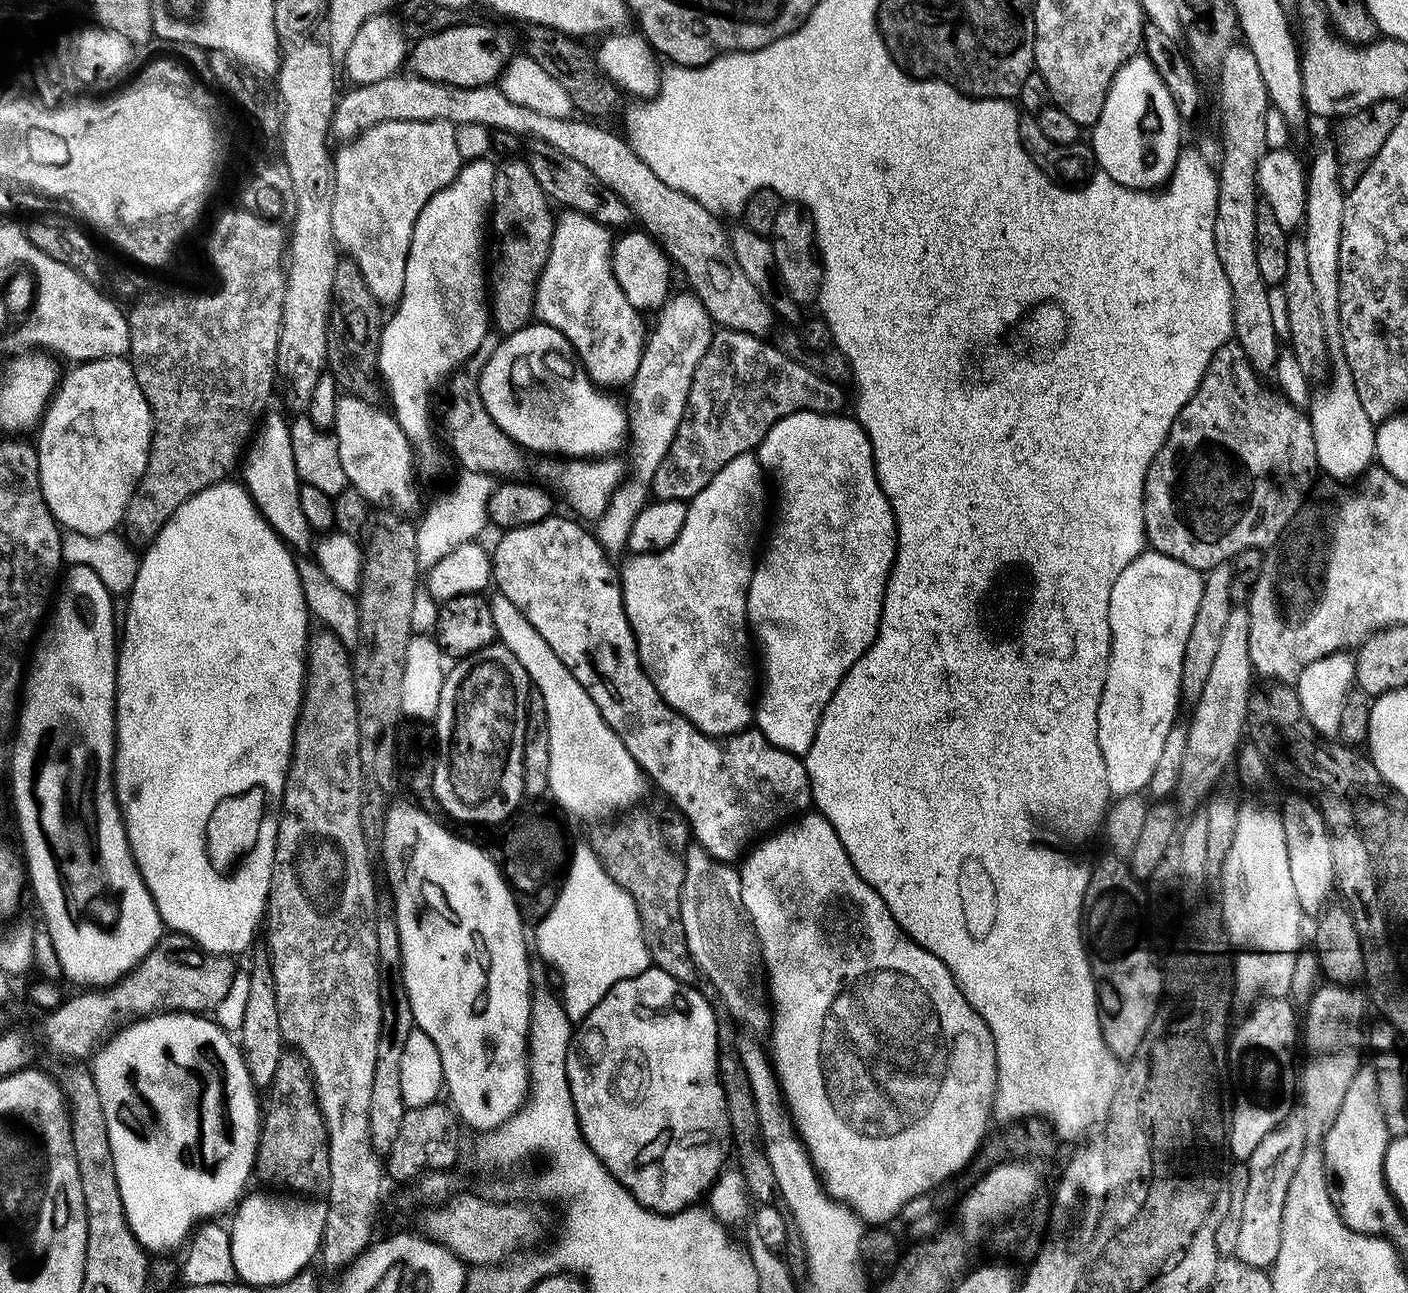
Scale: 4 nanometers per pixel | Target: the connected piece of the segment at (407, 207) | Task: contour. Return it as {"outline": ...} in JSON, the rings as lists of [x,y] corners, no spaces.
{"outline":[[[387,120],[361,132],[355,140],[336,148],[337,174],[333,234],[337,245],[356,261],[366,284],[381,305],[392,304],[406,291],[406,262],[418,214],[438,190],[460,173],[462,161],[454,142],[454,127],[446,120]]]}

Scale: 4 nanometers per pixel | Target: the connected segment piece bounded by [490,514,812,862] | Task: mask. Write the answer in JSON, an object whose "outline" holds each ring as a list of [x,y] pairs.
{"outline":[[[553,514],[542,522],[534,522],[533,524],[522,526],[521,528],[507,529],[507,531],[501,535],[504,537],[497,542],[496,549],[493,547],[490,552],[494,588],[496,584],[495,591],[501,596],[510,598],[510,602],[514,602],[514,606],[518,606],[518,610],[522,610],[522,614],[526,614],[526,622],[530,622],[530,626],[534,626],[534,630],[538,630],[538,634],[542,634],[542,638],[546,638],[546,646],[550,646],[550,650],[554,650],[554,654],[558,654],[558,658],[561,662],[568,667],[570,674],[574,674],[574,678],[578,678],[578,682],[586,690],[586,694],[590,694],[594,706],[598,706],[602,718],[619,734],[620,741],[624,743],[626,750],[630,750],[630,754],[634,758],[634,762],[637,766],[643,768],[645,775],[651,781],[653,779],[660,786],[661,790],[672,799],[669,801],[671,801],[675,807],[679,808],[682,814],[686,814],[686,818],[692,827],[692,835],[695,843],[703,848],[704,851],[709,852],[715,860],[721,862],[739,861],[741,857],[745,855],[746,849],[753,841],[763,837],[769,830],[775,829],[777,826],[799,817],[801,813],[812,804],[812,783],[808,777],[808,771],[806,770],[804,761],[801,757],[795,756],[794,753],[774,746],[759,730],[745,730],[736,733],[735,736],[729,736],[727,738],[707,736],[705,732],[695,728],[683,714],[675,712],[675,710],[665,702],[662,698],[662,694],[658,694],[654,682],[648,677],[646,670],[642,666],[640,655],[636,649],[635,634],[633,634],[631,630],[625,630],[622,627],[624,592],[620,588],[620,577],[617,569],[615,567],[612,569],[613,561],[604,553],[602,546],[596,541],[595,535],[593,535],[589,529],[587,532],[587,530],[584,529],[587,527],[585,527],[583,523],[577,522],[575,519],[572,520],[563,520],[559,514]]]}

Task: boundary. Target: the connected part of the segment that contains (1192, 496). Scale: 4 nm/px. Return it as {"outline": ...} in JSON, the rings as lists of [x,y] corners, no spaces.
{"outline":[[[1229,342],[1217,350],[1216,357],[1212,359],[1202,378],[1200,389],[1189,398],[1186,406],[1182,406],[1182,410],[1174,418],[1174,422],[1164,439],[1164,444],[1150,462],[1148,473],[1144,479],[1144,534],[1151,551],[1166,554],[1178,562],[1186,562],[1186,566],[1197,568],[1201,574],[1204,574],[1209,568],[1229,563],[1239,552],[1247,548],[1261,550],[1271,548],[1278,542],[1287,523],[1292,520],[1292,515],[1300,508],[1306,496],[1305,489],[1313,483],[1312,475],[1317,475],[1318,472],[1312,421],[1305,409],[1290,403],[1279,391],[1273,390],[1271,387],[1268,389],[1260,380],[1263,379],[1250,366],[1240,344]]]}

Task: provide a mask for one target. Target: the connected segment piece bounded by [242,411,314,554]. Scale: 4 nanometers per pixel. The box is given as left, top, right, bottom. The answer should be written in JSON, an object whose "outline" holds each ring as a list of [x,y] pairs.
{"outline":[[[271,412],[264,414],[251,442],[247,445],[242,460],[242,468],[244,464],[242,482],[268,524],[279,534],[280,539],[295,553],[306,554],[313,547],[314,530],[302,511],[301,481],[292,452],[290,424],[282,415]]]}

